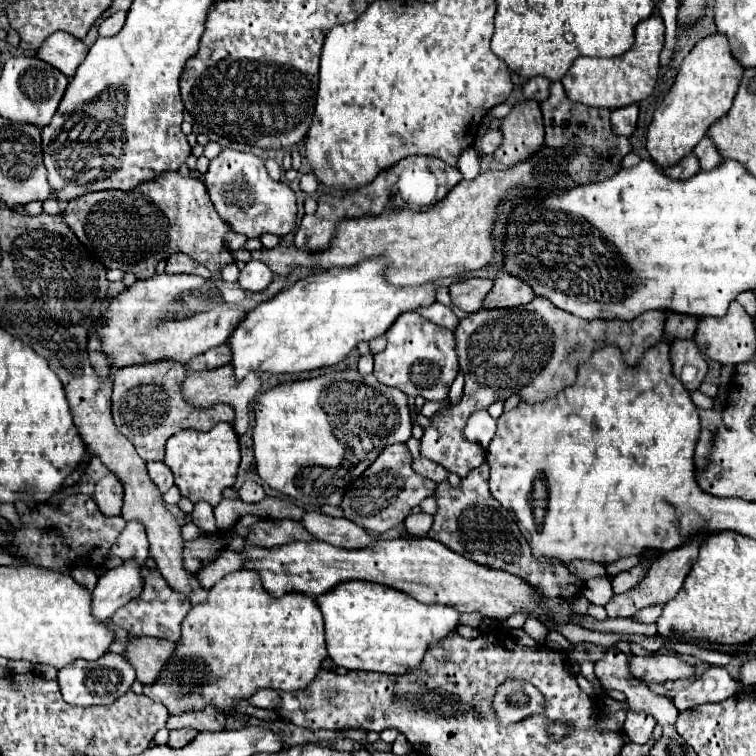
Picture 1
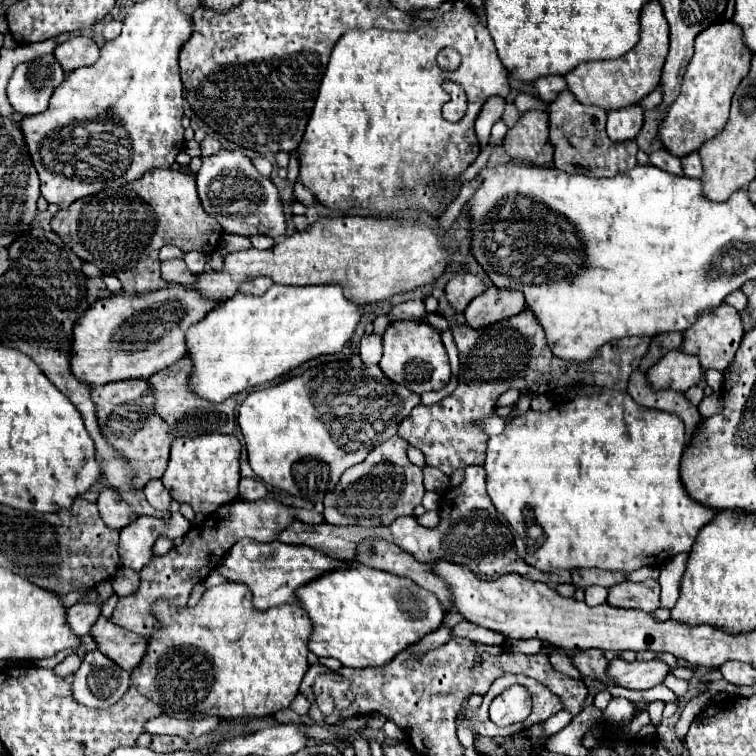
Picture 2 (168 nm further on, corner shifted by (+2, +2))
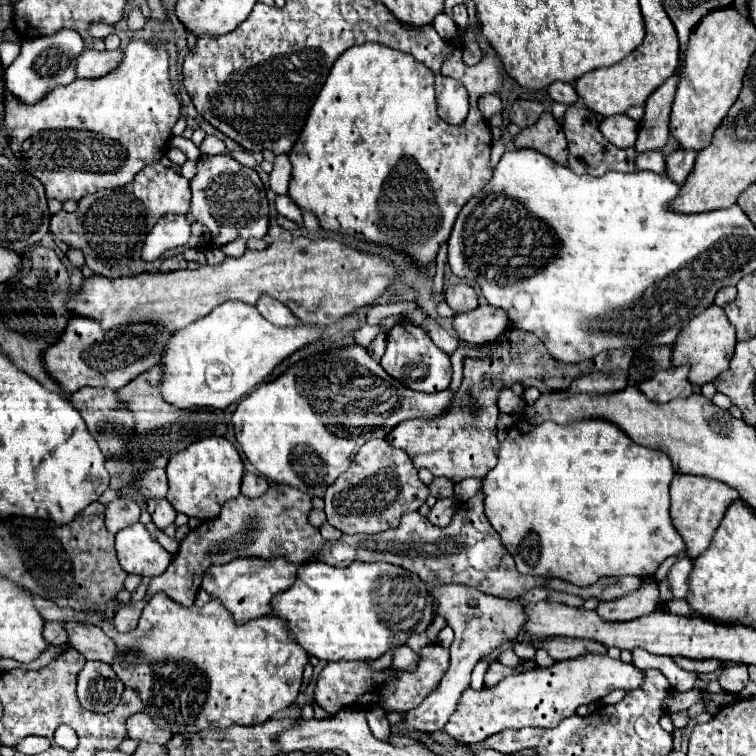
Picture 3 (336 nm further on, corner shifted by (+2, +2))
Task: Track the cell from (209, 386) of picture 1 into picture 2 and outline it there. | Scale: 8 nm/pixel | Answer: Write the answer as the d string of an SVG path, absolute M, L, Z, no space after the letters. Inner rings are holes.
M184 358L160 372L156 372L152 378L150 378L150 384L152 384L152 392L156 396L156 412L166 420L166 424L170 426L170 430L174 432L174 436L184 436L184 438L194 438L194 436L200 436L200 434L214 434L214 432L222 432L222 434L232 434L234 428L236 428L236 400L238 396L234 398L228 398L224 402L206 402L202 400L198 394L194 394L188 386L188 376L192 372L192 362L190 358Z

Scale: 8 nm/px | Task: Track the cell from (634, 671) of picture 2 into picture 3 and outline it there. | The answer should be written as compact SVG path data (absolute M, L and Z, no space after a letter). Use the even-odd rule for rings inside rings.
M586 654L586 656L580 656L576 660L554 662L548 668L532 668L532 670L524 670L524 672L518 672L514 676L508 676L502 682L498 682L496 688L464 690L464 694L460 696L456 712L452 714L450 722L444 726L442 732L446 732L448 736L452 736L454 740L464 742L464 744L478 744L478 742L486 740L488 736L498 734L498 732L508 730L508 728L510 730L520 730L526 726L556 728L564 718L572 716L580 704L598 702L600 698L604 698L612 690L634 690L642 684L642 680L644 680L642 670L638 670L632 664L624 664L622 660L610 658L608 654Z

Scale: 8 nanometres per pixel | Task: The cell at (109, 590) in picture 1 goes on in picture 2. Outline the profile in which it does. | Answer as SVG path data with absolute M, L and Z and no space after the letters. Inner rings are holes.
M78 602L72 608L68 608L68 624L74 634L90 634L90 628L94 626L96 618L100 616L104 602Z

